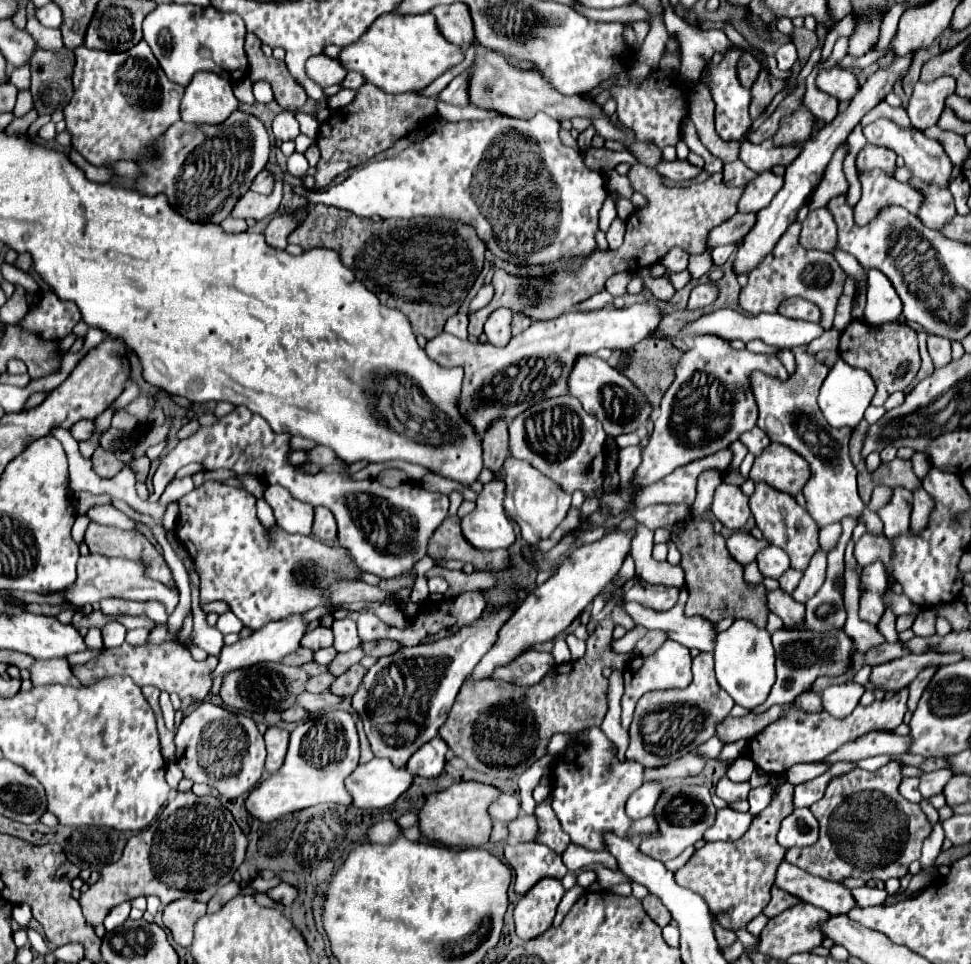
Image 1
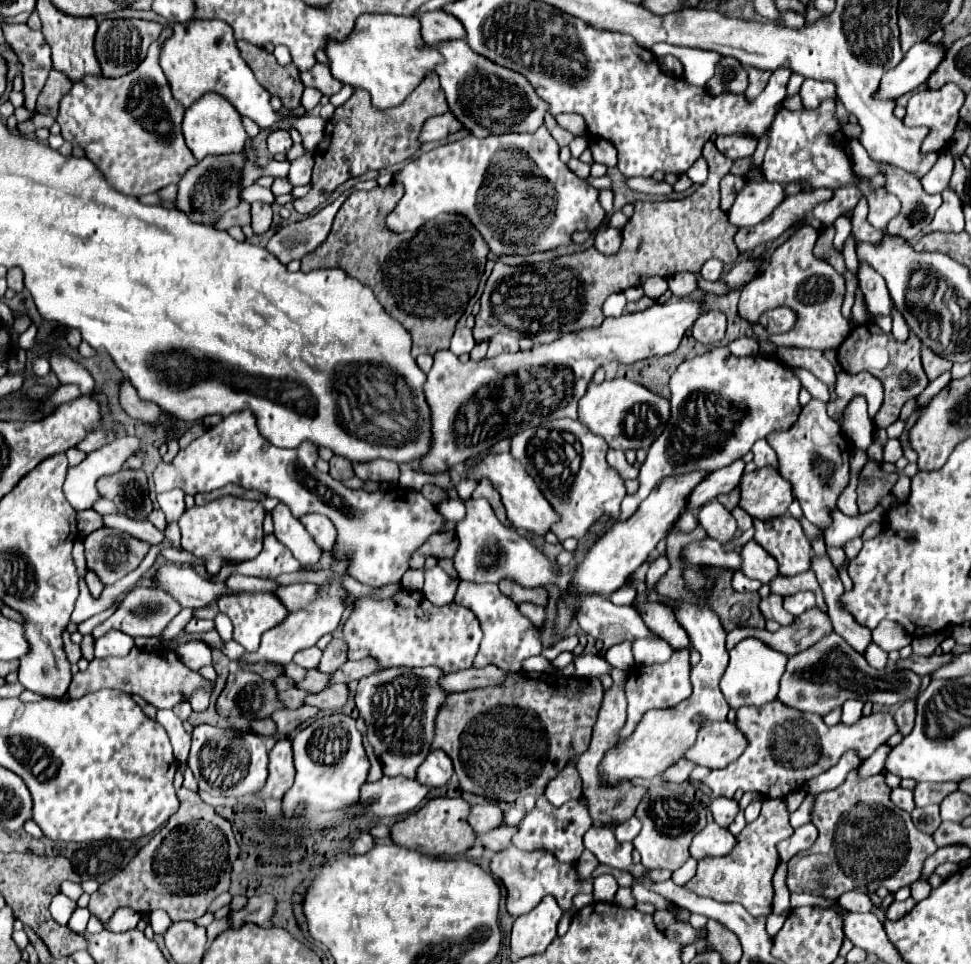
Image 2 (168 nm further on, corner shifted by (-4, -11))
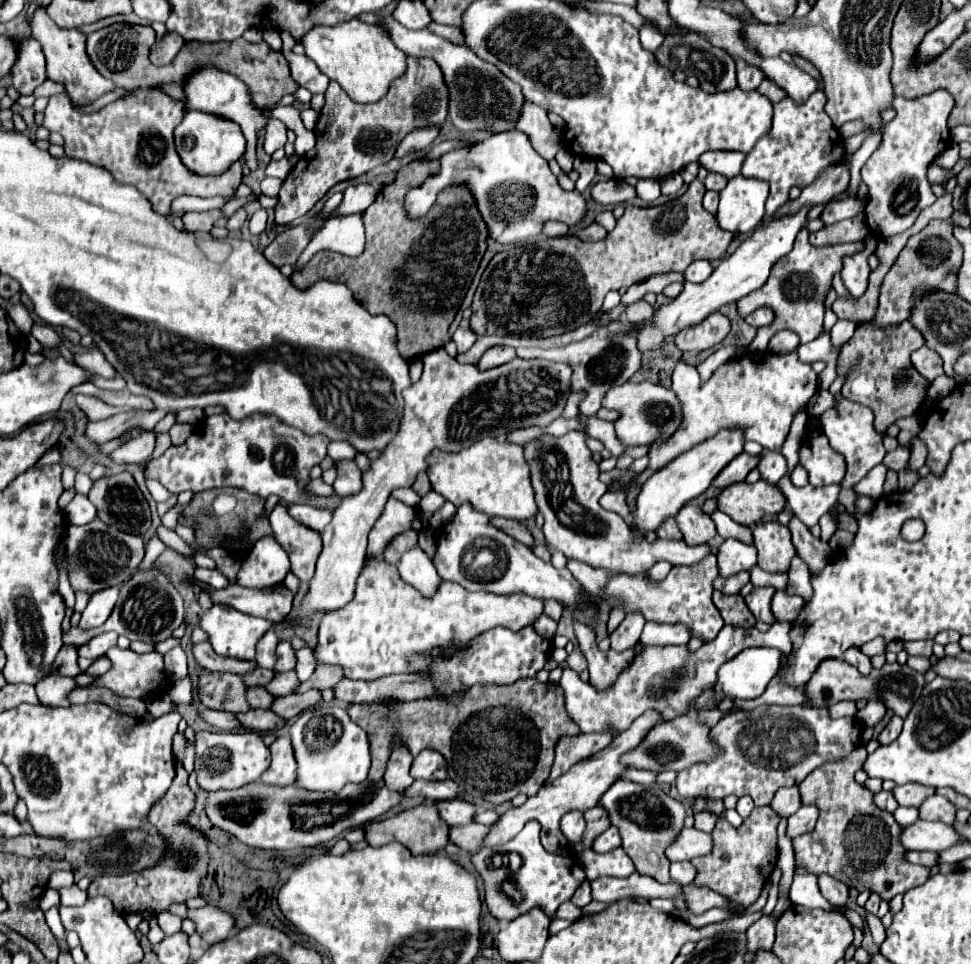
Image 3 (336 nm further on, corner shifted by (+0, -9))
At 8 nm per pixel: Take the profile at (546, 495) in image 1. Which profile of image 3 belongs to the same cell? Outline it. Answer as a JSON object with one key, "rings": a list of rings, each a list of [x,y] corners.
{"rings":[[[485,438],[473,444],[471,448],[465,448],[461,452],[431,452],[427,460],[427,476],[431,480],[431,486],[435,492],[439,492],[445,500],[453,502],[455,508],[459,508],[463,502],[469,502],[473,510],[485,514],[485,516],[503,516],[513,520],[527,520],[537,514],[537,506],[533,500],[533,488],[529,480],[529,464],[525,464],[523,446],[513,442],[499,442],[495,438]]]}

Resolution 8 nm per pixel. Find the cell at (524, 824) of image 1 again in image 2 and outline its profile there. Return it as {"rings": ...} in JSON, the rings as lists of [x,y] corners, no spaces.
{"rings":[[[499,826],[487,834],[477,834],[477,840],[491,852],[499,852],[505,850],[505,846],[511,846],[511,838],[517,832],[517,828],[513,826]]]}

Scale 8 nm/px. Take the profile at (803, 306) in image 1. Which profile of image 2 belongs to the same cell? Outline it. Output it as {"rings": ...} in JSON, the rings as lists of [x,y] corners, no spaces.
{"rings":[[[789,308],[769,310],[759,318],[759,322],[767,326],[769,334],[785,334],[787,330],[793,330],[793,326],[797,324],[797,312]]]}

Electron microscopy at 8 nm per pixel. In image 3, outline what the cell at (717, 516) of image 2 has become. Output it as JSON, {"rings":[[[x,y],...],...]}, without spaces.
{"rings":[[[685,504],[677,512],[675,522],[683,534],[683,540],[691,546],[707,544],[717,534],[713,520],[695,504]]]}

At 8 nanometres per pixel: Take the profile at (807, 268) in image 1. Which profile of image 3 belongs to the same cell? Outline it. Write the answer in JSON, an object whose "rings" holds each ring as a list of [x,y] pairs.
{"rings":[[[803,228],[795,238],[793,250],[787,256],[783,256],[781,260],[777,260],[777,264],[771,268],[769,280],[757,292],[751,292],[749,296],[745,296],[737,302],[739,316],[743,316],[743,318],[763,306],[769,306],[775,312],[773,324],[759,328],[755,340],[749,346],[751,352],[763,352],[767,348],[771,336],[779,330],[785,330],[785,328],[797,332],[803,344],[815,340],[819,336],[819,332],[823,330],[825,294],[831,288],[833,274],[843,268],[845,256],[857,252],[857,248],[863,248],[863,244],[865,244],[863,240],[859,240],[859,242],[851,242],[851,244],[835,244],[835,246],[815,248],[809,244],[807,238],[809,238],[809,232]]]}

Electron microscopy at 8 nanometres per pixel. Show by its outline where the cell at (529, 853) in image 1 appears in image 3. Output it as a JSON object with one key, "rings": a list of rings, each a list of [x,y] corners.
{"rings":[[[527,822],[525,828],[507,844],[481,848],[471,858],[471,864],[475,866],[485,886],[485,904],[491,916],[495,916],[497,920],[511,922],[535,906],[553,918],[555,910],[562,903],[571,900],[573,892],[585,880],[585,872],[575,858],[549,854],[541,846],[539,830],[541,828],[537,822]]]}

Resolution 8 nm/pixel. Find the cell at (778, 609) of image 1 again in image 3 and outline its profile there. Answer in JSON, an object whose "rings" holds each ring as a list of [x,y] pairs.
{"rings":[[[765,586],[765,588],[753,588],[747,596],[745,596],[745,604],[749,606],[749,610],[753,612],[753,616],[761,622],[773,624],[773,612],[771,612],[771,598],[773,598],[775,588]]]}

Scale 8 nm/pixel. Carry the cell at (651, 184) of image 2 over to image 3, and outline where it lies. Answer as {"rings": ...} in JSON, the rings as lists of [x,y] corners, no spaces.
{"rings":[[[611,178],[611,180],[603,180],[597,182],[591,188],[591,200],[595,200],[597,204],[603,206],[615,206],[615,204],[623,204],[635,198],[635,188],[625,184],[619,178]]]}

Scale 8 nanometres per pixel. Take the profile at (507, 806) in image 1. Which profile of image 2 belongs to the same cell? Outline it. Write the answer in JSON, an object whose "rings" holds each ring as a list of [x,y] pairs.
{"rings":[[[497,804],[473,806],[471,816],[469,816],[469,824],[473,826],[473,830],[477,834],[481,834],[481,832],[489,832],[489,830],[495,830],[497,826],[501,826],[503,816],[505,816],[505,812]]]}

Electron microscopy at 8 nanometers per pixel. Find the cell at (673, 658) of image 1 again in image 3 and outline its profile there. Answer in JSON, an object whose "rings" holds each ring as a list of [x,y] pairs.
{"rings":[[[775,622],[767,632],[759,632],[757,628],[723,626],[715,640],[705,642],[693,652],[687,646],[645,646],[607,690],[595,690],[589,682],[583,682],[575,672],[571,672],[571,676],[563,676],[561,684],[565,690],[567,714],[581,732],[623,732],[645,710],[661,712],[661,720],[667,722],[693,710],[693,700],[701,696],[701,692],[717,688],[717,670],[721,664],[751,646],[777,648],[787,656],[791,652],[789,622]]]}

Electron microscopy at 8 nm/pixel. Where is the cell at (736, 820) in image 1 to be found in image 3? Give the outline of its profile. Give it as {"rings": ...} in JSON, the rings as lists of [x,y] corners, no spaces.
{"rings":[[[683,828],[677,840],[673,840],[669,848],[665,848],[665,856],[671,862],[691,860],[691,858],[705,856],[707,852],[711,852],[711,846],[713,846],[713,840],[709,834],[695,828]]]}

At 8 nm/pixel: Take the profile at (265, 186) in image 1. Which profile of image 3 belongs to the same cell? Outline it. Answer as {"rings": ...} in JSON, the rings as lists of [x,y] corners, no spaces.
{"rings":[[[239,208],[229,220],[227,220],[227,230],[239,230],[247,222],[247,214],[243,208]]]}

